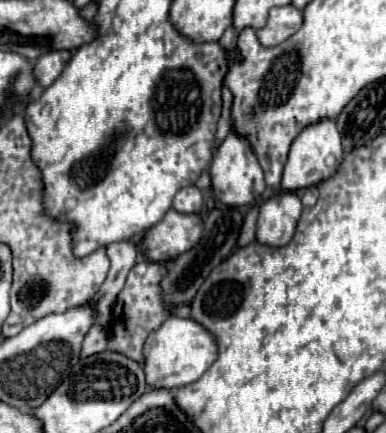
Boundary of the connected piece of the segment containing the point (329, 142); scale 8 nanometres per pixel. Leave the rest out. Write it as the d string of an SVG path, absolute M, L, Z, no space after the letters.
M320 119L304 127L294 139L280 187L284 191L298 191L298 189L318 185L320 181L332 177L340 163L342 163L342 143L340 143L340 133L336 129L336 123L332 119Z

